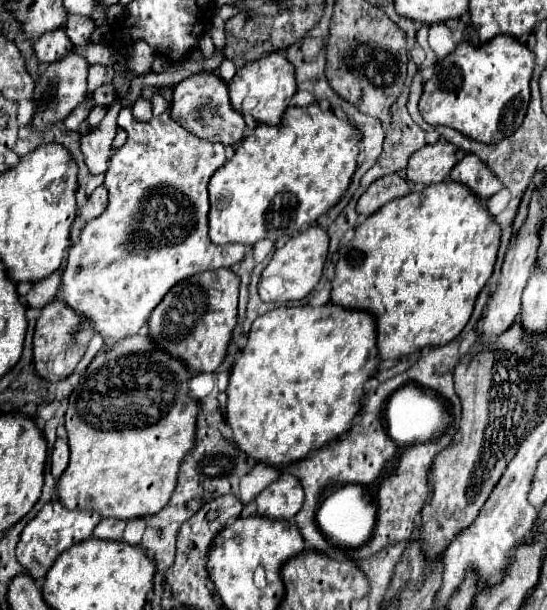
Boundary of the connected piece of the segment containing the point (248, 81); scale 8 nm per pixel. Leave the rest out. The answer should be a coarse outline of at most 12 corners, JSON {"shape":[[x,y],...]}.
{"shape":[[282,53],[246,63],[230,81],[230,105],[278,125],[296,93]]}

